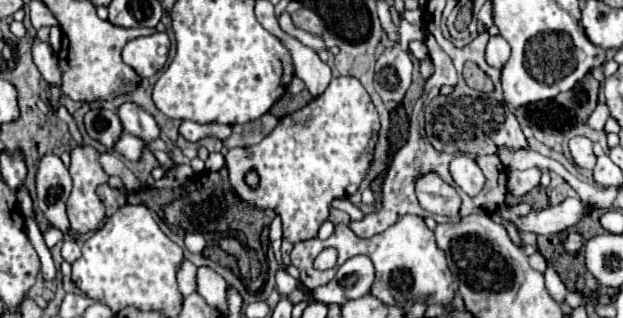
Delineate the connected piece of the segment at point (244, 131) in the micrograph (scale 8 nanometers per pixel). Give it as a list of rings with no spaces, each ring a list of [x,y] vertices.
[[[266,113],[260,119],[254,119],[250,123],[234,125],[232,127],[232,135],[224,141],[224,147],[232,149],[232,147],[238,147],[238,145],[254,145],[260,139],[264,139],[278,125],[278,121],[280,119],[276,115]]]

